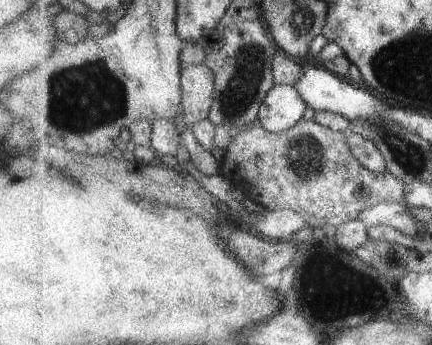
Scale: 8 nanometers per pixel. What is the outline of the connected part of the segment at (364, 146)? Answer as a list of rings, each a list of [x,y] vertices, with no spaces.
[[[350,134],[349,145],[360,164],[377,175],[385,175],[389,171],[387,158],[378,143],[361,134]]]

